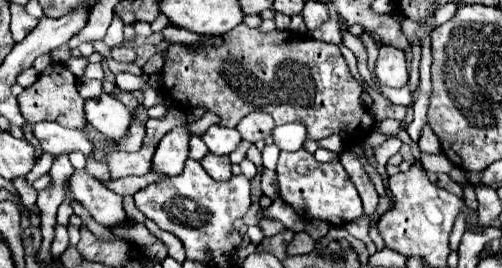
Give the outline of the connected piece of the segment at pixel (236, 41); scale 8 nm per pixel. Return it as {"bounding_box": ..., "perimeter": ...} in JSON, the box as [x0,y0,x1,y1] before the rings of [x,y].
{"bounding_box":[163,24,375,146],"perimeter":[[[239,24],[225,34],[225,44],[219,48],[201,46],[201,52],[193,54],[181,44],[171,44],[165,54],[163,76],[163,94],[175,100],[177,106],[203,106],[219,114],[221,124],[229,128],[235,128],[243,116],[261,110],[271,114],[275,124],[301,122],[307,128],[307,136],[311,140],[321,140],[339,134],[345,146],[355,146],[365,140],[375,126],[371,110],[361,104],[361,84],[351,76],[347,62],[339,52],[339,46],[313,40],[307,34],[279,30],[259,32],[257,28],[247,28],[245,24]]]}

